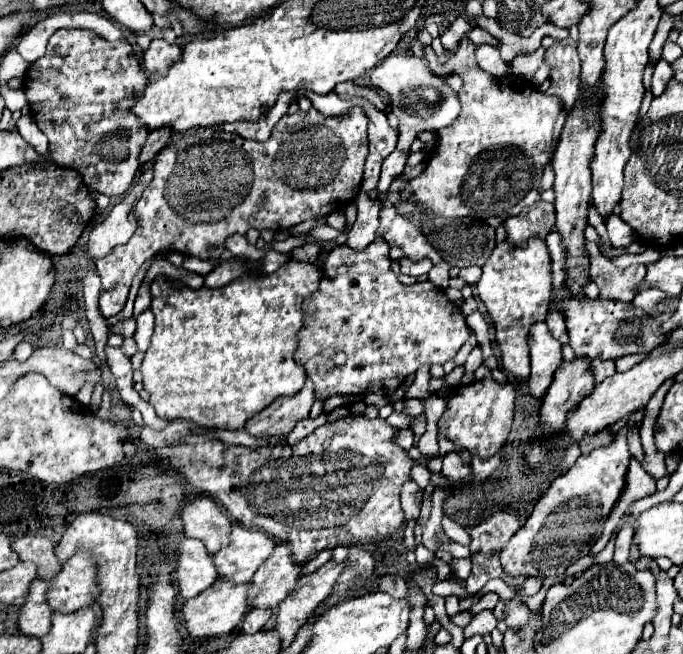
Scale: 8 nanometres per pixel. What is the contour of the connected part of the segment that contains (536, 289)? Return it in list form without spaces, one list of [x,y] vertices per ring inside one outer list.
[[[529,238],[527,248],[501,242],[493,250],[489,264],[483,266],[483,276],[477,282],[479,298],[485,302],[495,326],[495,340],[501,350],[501,366],[519,380],[527,380],[529,376],[529,328],[535,322],[545,320],[551,304],[551,290],[551,256],[541,238]]]

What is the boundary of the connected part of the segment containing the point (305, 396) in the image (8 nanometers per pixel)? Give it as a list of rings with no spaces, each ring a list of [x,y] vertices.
[[[307,380],[293,398],[277,398],[263,412],[251,416],[245,424],[245,430],[255,438],[285,438],[299,420],[309,416],[313,402],[313,384],[311,380]]]

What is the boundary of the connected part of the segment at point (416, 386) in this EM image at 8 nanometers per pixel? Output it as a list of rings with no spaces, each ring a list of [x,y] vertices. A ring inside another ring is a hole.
[[[425,364],[417,370],[417,378],[415,378],[413,386],[407,390],[405,398],[427,398],[429,396],[429,378],[431,378],[429,368],[431,365]]]

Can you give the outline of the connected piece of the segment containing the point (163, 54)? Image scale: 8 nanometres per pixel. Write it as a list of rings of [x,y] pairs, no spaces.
[[[153,40],[149,50],[143,54],[143,66],[149,74],[165,76],[171,64],[181,60],[181,46],[167,44],[165,40]]]

